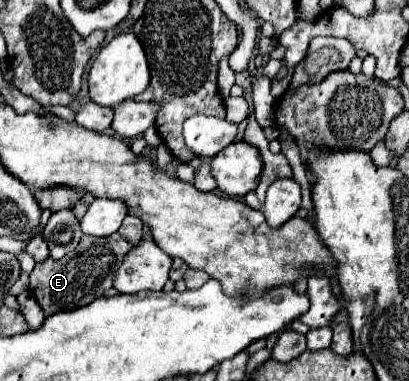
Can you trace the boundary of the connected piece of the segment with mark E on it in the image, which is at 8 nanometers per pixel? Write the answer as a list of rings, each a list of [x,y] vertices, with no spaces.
[[[84,234],[78,248],[70,252],[68,256],[64,256],[62,260],[46,258],[44,262],[38,262],[30,274],[28,290],[36,298],[36,302],[42,306],[46,316],[86,306],[94,298],[102,298],[104,292],[112,288],[116,270],[120,268],[130,248],[132,244],[128,244],[120,234],[112,234],[106,238],[94,238]]]

